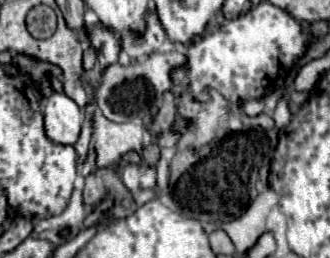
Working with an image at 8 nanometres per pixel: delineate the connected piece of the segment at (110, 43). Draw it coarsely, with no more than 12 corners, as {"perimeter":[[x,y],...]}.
{"perimeter":[[85,26],[101,68],[117,62],[121,40],[111,28]]}

